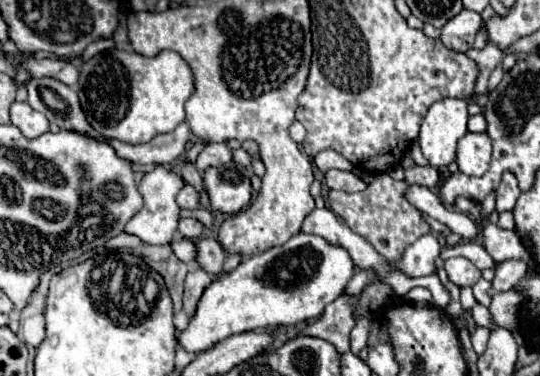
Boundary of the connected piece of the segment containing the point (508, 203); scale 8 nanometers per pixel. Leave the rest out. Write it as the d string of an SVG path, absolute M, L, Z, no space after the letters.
M505 173L503 179L501 179L501 185L497 189L497 211L503 213L503 211L511 211L517 203L521 195L521 189L517 187L517 179L513 173Z

